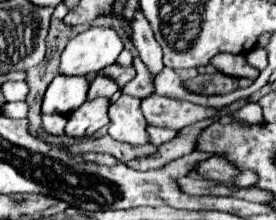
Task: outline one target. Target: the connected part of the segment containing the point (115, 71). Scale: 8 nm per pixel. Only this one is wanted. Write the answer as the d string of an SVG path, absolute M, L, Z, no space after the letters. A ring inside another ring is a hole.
M112 64L112 66L106 66L102 70L102 76L108 76L108 78L114 78L114 82L122 88L126 82L130 82L134 76L136 76L136 70L134 68L122 68L118 64Z

